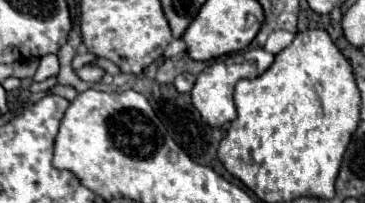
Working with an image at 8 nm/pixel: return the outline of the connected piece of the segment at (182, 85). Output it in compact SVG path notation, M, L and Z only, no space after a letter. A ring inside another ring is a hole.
M182 73L182 75L178 75L176 79L174 79L174 87L176 87L176 91L180 91L180 93L188 93L190 91L190 87L194 85L194 75L190 75L190 73Z

